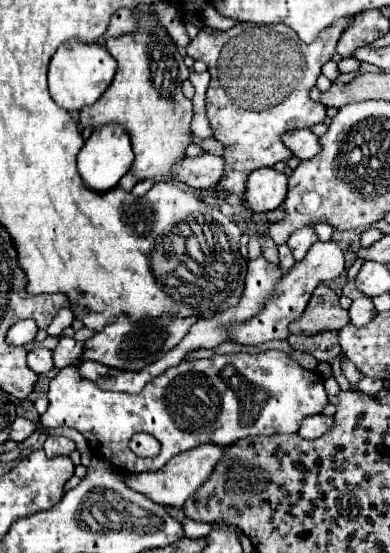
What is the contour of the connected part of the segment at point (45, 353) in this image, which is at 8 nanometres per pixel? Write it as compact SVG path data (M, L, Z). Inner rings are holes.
M33 348L27 354L27 366L35 374L47 374L55 364L53 364L53 350L49 348Z

